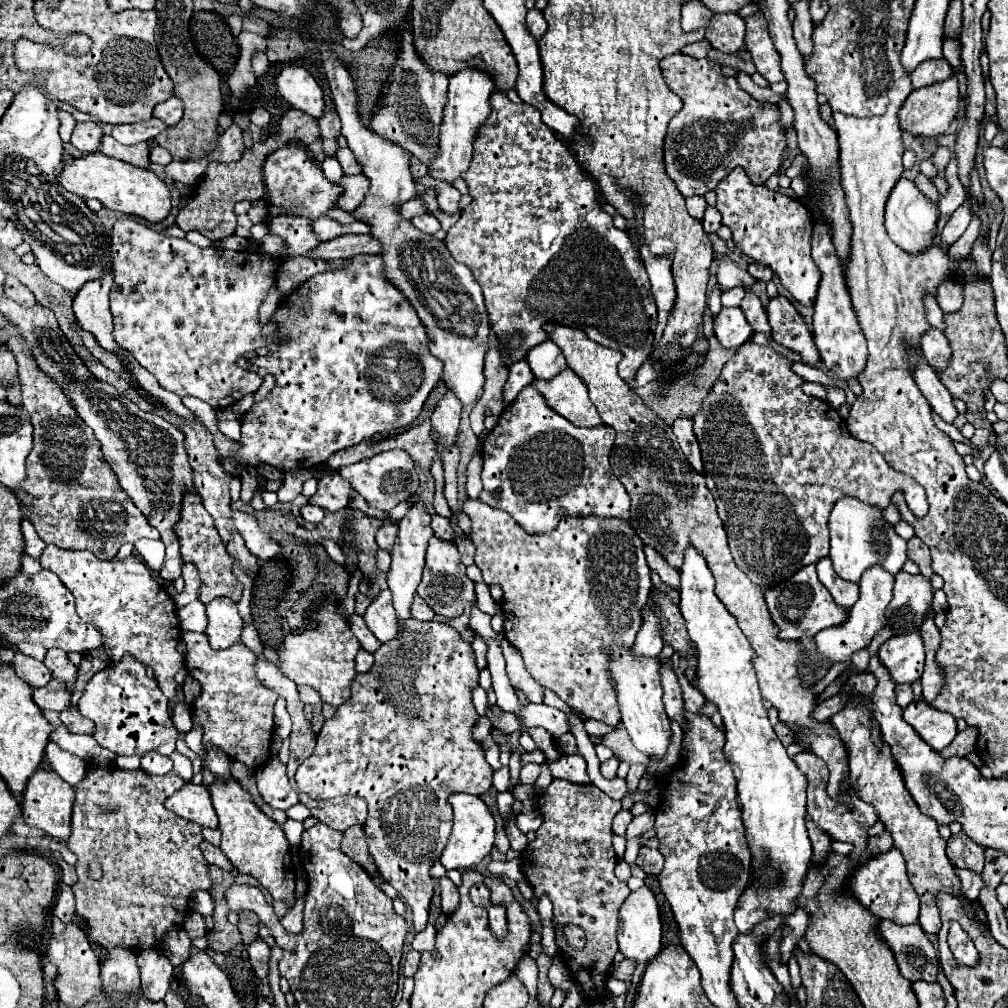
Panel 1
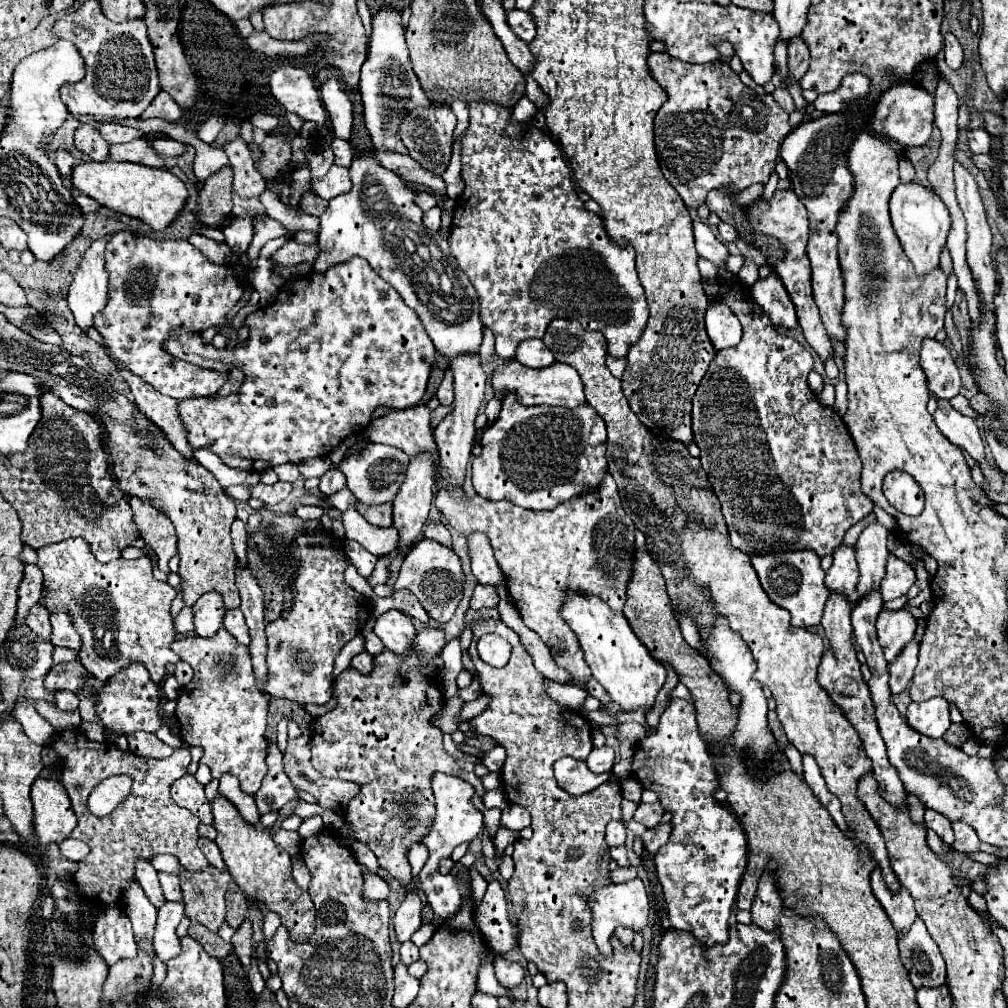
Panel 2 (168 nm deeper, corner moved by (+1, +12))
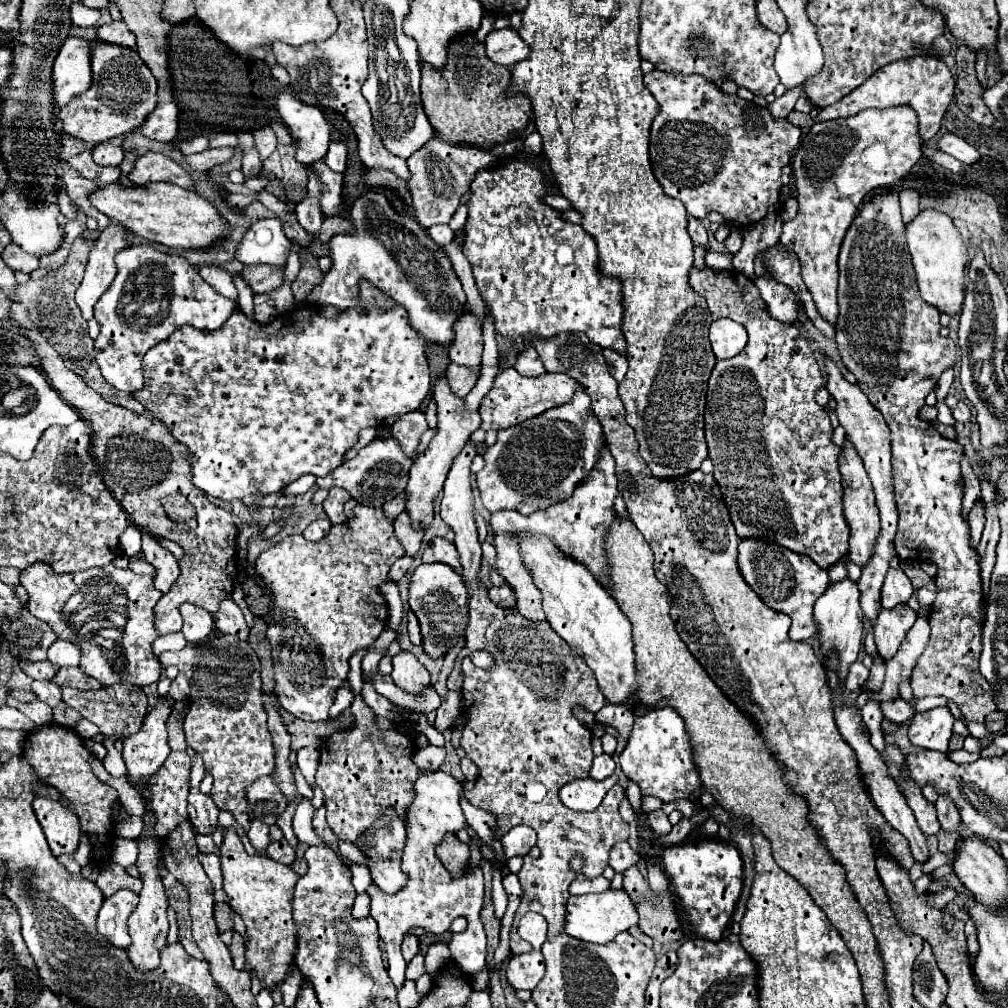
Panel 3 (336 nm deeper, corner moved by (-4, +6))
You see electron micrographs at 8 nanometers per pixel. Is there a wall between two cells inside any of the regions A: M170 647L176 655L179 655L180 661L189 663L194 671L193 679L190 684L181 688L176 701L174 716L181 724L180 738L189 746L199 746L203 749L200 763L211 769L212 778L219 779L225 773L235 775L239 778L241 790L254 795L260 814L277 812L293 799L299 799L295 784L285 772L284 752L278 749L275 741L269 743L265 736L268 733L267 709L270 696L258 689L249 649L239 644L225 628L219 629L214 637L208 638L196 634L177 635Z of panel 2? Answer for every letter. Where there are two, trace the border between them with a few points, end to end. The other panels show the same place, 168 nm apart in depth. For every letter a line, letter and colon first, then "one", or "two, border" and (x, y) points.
A: two, border (270, 743), (266, 749), (265, 763), (267, 769), (254, 794)

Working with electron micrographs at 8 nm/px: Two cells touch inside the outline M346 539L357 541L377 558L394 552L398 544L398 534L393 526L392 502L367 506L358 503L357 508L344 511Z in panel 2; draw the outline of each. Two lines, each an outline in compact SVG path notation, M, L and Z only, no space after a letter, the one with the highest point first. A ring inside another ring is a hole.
M392 502L367 506L358 503L358 513L365 517L365 519L376 527L391 527L393 526L393 504Z
M353 506L344 511L342 522L346 539L357 541L377 558L396 550L398 544L396 527L376 527L361 516L357 508L353 508Z

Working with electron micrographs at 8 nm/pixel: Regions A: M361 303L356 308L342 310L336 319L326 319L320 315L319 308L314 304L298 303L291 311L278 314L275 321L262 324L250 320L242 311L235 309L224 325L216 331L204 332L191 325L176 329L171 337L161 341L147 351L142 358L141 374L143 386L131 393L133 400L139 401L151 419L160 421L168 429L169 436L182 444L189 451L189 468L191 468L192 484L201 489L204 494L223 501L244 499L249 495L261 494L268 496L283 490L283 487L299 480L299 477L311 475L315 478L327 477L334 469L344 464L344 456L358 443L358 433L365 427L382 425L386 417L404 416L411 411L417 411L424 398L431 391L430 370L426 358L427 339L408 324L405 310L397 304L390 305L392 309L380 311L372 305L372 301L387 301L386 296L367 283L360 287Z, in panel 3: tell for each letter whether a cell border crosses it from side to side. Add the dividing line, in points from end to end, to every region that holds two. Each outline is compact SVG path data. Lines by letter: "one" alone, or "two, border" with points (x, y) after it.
A: one

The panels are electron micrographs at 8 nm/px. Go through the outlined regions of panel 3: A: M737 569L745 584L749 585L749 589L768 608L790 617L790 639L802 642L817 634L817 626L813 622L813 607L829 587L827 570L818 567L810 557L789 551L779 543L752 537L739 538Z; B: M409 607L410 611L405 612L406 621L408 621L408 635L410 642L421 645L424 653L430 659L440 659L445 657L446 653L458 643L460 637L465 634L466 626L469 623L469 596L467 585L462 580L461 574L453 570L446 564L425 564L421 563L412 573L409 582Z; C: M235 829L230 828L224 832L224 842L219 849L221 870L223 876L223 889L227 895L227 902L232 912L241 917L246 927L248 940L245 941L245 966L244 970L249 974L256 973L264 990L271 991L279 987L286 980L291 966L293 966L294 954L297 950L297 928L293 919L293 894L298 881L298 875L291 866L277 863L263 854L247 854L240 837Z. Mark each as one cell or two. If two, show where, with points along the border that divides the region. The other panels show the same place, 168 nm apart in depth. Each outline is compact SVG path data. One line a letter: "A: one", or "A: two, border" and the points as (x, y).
A: one
B: two, border (410, 609), (419, 625), (421, 644)
C: one

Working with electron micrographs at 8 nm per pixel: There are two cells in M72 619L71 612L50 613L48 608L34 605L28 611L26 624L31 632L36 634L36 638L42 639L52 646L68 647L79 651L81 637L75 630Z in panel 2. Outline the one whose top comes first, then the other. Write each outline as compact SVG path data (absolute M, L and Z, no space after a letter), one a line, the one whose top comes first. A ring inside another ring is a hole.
M36 605L32 606L26 616L26 624L31 629L31 632L36 634L36 638L50 643L52 639L52 627L48 608L41 608Z
M59 611L50 613L50 623L52 627L52 646L68 647L79 651L81 647L81 637L79 632L75 630L73 624L73 616L71 612Z

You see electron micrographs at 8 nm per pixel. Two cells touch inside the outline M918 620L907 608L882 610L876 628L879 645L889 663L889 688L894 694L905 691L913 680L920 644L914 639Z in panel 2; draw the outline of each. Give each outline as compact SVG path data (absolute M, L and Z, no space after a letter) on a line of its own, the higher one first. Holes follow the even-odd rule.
M907 608L881 611L876 622L877 636L888 663L895 662L898 655L914 641L918 622Z
M914 639L902 654L898 655L895 662L889 663L889 688L894 694L905 691L913 680L914 669L918 662L920 644Z

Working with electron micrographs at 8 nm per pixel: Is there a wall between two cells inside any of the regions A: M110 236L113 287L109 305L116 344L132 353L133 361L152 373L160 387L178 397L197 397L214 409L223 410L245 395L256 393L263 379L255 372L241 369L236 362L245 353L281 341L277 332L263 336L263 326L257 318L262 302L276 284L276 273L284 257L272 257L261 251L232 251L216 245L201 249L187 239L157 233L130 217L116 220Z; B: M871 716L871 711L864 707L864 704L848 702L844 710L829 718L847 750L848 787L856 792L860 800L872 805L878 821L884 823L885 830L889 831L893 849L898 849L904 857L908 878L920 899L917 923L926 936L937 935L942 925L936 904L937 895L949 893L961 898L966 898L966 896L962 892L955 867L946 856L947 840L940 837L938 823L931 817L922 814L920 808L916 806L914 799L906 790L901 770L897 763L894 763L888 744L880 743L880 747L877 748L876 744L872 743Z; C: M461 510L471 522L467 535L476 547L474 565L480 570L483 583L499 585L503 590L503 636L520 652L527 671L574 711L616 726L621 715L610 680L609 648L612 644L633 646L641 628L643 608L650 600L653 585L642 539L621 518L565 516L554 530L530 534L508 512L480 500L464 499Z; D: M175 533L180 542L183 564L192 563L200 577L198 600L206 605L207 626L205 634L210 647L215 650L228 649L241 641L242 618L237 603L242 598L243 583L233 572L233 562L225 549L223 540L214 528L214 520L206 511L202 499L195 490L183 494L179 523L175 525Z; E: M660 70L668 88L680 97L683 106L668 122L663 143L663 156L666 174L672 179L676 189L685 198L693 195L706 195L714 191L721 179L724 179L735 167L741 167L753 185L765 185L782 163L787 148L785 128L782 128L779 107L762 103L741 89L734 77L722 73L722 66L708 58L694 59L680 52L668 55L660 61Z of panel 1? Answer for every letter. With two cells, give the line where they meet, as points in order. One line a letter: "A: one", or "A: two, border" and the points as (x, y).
A: one
B: one
C: one
D: two, border (236, 603), (228, 596), (219, 596), (205, 604)
E: one

